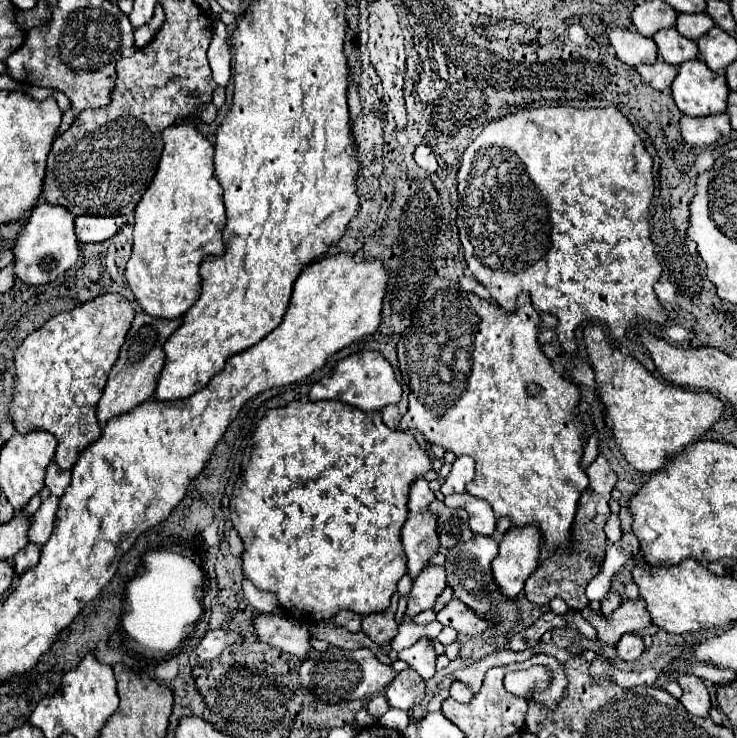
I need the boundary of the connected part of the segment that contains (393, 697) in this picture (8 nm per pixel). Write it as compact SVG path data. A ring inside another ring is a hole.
M404 669L398 677L388 685L386 699L392 707L410 711L426 697L426 683L418 677L414 669Z

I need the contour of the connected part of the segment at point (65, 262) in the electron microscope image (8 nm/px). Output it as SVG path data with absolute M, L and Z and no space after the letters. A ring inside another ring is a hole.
M36 205L28 223L14 243L14 273L28 285L44 285L68 271L78 261L78 239L74 235L74 217L62 205Z

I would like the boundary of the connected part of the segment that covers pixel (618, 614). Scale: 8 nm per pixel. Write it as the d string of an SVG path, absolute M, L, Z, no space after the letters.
M642 597L624 601L622 607L618 607L608 617L604 617L600 611L594 611L590 607L582 609L580 615L590 625L594 625L594 629L598 631L598 639L610 647L614 647L624 633L640 633L652 625L652 619L646 611L646 601Z

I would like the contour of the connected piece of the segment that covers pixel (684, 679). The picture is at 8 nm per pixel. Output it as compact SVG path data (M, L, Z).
M680 675L678 677L680 687L684 689L682 695L682 705L698 717L706 717L708 709L710 709L710 693L704 685L702 679L698 679L696 675Z

